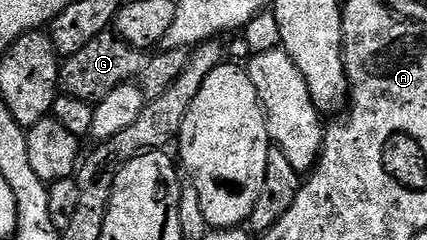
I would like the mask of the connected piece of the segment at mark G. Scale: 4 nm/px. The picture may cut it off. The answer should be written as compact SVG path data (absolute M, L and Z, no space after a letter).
M107 30L94 37L94 41L89 41L79 53L69 55L61 62L60 85L63 94L71 95L73 99L81 99L83 103L95 104L104 99L106 93L118 89L118 85L131 83L137 78L135 75L140 75L138 83L145 96L155 97L170 89L174 81L178 81L189 58L189 52L183 47L175 47L169 51L160 49L147 55L125 43L119 35Z

